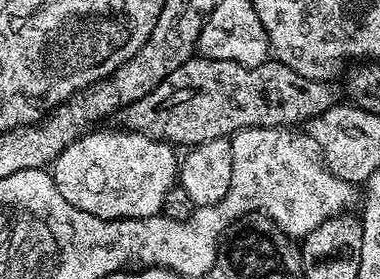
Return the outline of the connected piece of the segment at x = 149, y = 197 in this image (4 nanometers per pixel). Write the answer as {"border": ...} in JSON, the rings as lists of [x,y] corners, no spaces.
{"border":[[[100,129],[65,147],[52,164],[54,184],[64,193],[64,201],[101,219],[147,219],[159,214],[168,189],[176,186],[179,152],[147,135],[96,130]]]}

